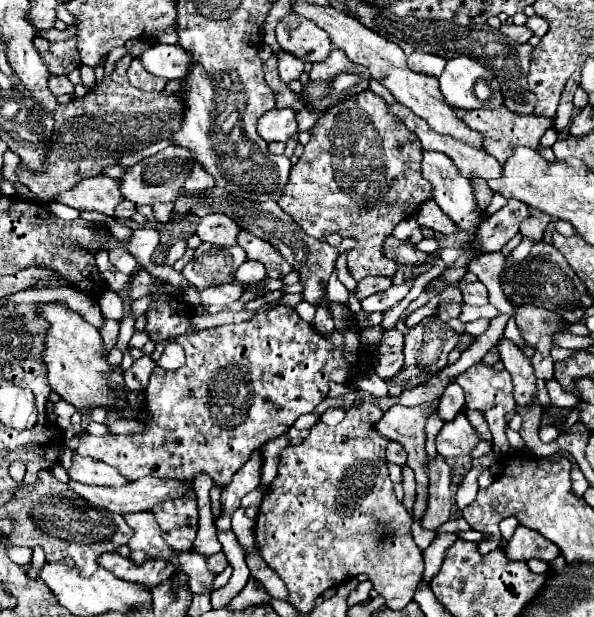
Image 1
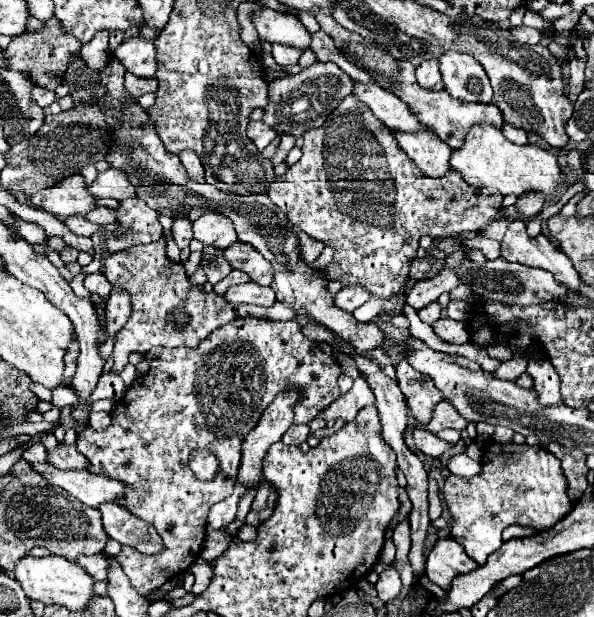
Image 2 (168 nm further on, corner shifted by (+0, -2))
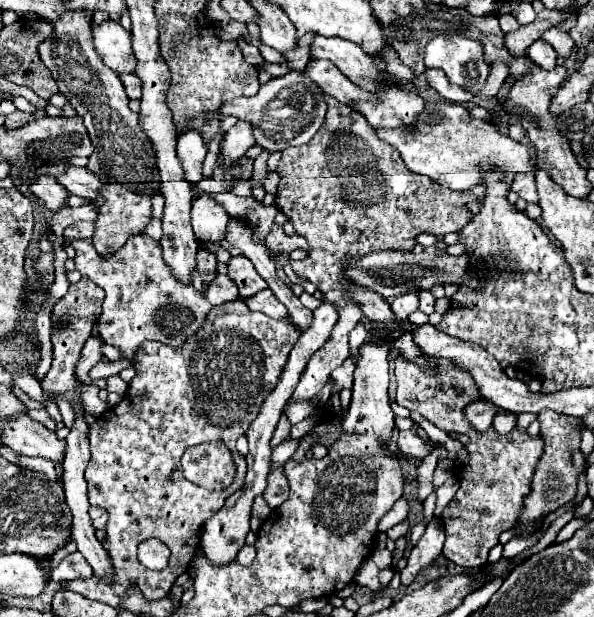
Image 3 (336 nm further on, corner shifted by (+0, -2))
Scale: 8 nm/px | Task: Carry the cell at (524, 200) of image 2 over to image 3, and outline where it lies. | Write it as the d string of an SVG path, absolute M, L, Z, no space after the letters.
M516 174L512 182L512 190L516 190L518 196L524 198L526 202L538 202L534 174Z

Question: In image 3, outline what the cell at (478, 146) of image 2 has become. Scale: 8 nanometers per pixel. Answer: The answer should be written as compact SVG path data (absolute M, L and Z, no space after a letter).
M426 102L426 108L420 114L416 126L416 132L404 134L398 130L376 130L376 134L388 140L388 144L396 146L410 170L422 176L430 176L452 190L472 190L472 186L484 184L484 174L490 172L518 174L540 170L528 146L514 142L488 120L472 118L470 110L460 104Z

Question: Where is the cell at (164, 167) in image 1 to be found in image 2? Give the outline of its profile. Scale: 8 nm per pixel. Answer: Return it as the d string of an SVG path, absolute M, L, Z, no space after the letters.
M110 168L106 172L98 172L92 184L88 184L88 192L94 198L114 198L114 200L126 200L136 196L136 186L128 180L126 174L122 174L116 168Z

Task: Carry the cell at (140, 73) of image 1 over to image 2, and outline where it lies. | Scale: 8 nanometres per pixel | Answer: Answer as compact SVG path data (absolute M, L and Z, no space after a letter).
M126 72L124 74L124 86L134 98L140 98L146 92L154 92L158 88L158 82L156 82L156 78L138 78L138 76Z

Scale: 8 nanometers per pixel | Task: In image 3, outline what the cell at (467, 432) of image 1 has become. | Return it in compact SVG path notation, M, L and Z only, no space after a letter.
M404 430L398 436L398 448L406 454L406 456L414 456L414 458L426 458L432 450L432 442L430 440L422 440L414 430Z

